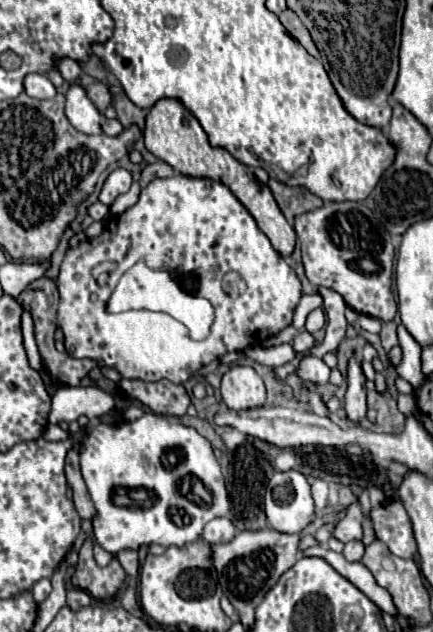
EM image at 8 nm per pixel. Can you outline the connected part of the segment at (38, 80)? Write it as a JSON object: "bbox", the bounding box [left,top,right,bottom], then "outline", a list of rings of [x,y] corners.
{"bbox":[24,74,56,100],"outline":[[[28,74],[24,78],[24,92],[32,98],[46,100],[46,98],[52,98],[56,94],[56,88],[44,74]]]}

